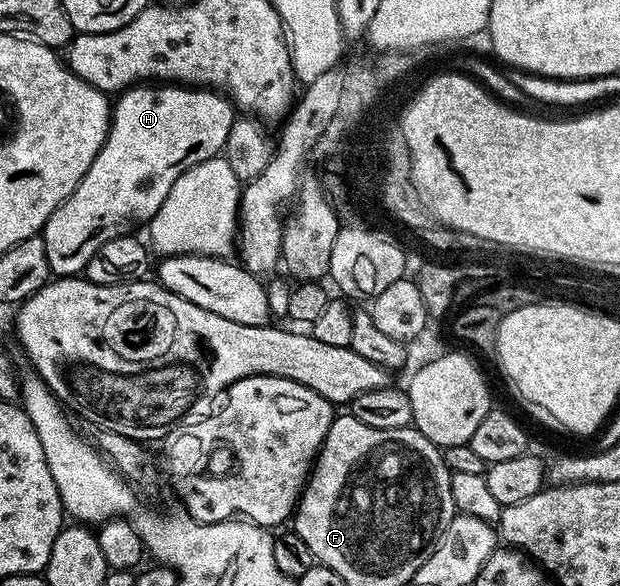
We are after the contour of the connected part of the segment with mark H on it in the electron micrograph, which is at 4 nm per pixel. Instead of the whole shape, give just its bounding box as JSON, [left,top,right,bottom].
[43,82,235,278]

